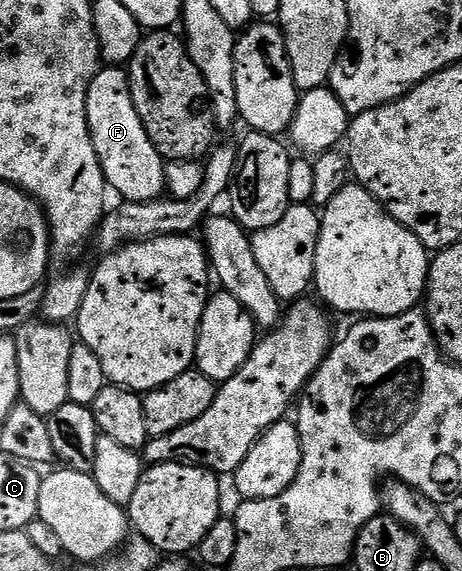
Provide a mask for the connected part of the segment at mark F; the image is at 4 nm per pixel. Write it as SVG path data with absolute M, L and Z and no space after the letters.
M103 66L95 73L87 95L87 125L91 131L91 141L97 150L101 170L108 185L123 195L124 201L132 204L148 204L150 200L160 199L164 195L167 179L165 178L165 160L160 156L153 142L148 138L141 114L137 114L131 97L131 78L122 67Z

